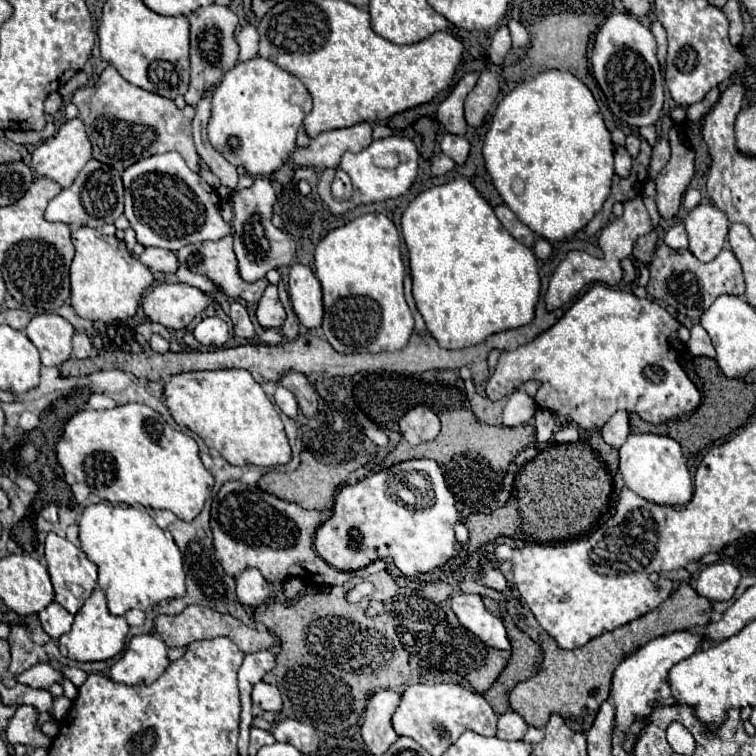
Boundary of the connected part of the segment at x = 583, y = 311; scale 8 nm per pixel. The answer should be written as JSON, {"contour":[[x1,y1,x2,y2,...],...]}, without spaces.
{"contour":[[595,284,547,332,513,352,501,352,499,364,489,378,485,392,491,400,501,400,523,382,541,380,543,386,535,396,537,406,555,414,571,416,573,422,585,430,599,430,617,410,637,412,645,422,653,424,661,424,675,416,685,416,699,406,701,394,677,360,679,352,675,348,675,336,679,326,679,320,651,298,637,298,635,294,613,290,605,284]]}

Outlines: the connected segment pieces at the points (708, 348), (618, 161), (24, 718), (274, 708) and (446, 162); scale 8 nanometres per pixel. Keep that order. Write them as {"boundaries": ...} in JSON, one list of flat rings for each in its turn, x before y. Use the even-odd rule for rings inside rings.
{"boundaries":[[[695,324,691,328,691,338,687,342,687,352,691,356,707,356,707,358,715,358,715,348,711,338,707,336,707,330,701,324]],[[617,146,615,148,615,174,625,178,629,172,631,172,631,156,625,148]],[[27,704,19,706,15,716,9,720,7,742,13,744,13,746,23,744,23,746,33,746,33,748,49,746,51,740,43,732,35,730,37,716,39,716,39,712,37,712,35,706,27,706]],[[259,682,253,688,253,704,257,704,261,710,269,710,269,712,279,712,281,710,281,696,277,686]],[[443,152,441,154,435,154,433,158,431,158,431,172,435,174,435,176,443,176,445,172,449,172,449,170,453,170,455,168,455,162,449,158,449,156,445,156]]]}

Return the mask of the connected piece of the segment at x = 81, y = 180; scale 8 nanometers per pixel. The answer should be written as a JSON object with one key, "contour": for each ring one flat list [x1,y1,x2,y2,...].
{"contour":[[89,160,85,168,79,172,77,180,69,188,63,188,61,194,57,194,49,202,45,210,45,220,101,228,103,224,113,224,121,214,123,214,121,174,115,168,107,168,107,164,99,164,99,160]]}

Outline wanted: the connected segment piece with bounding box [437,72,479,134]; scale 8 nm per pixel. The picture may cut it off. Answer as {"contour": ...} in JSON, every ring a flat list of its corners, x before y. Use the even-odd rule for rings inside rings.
{"contour":[[479,72,467,74,453,88,453,92,439,104,437,120,445,126,447,132,451,132,451,134,465,134,467,122,463,118,463,102,465,102,465,96,475,88,477,80,479,80]]}

